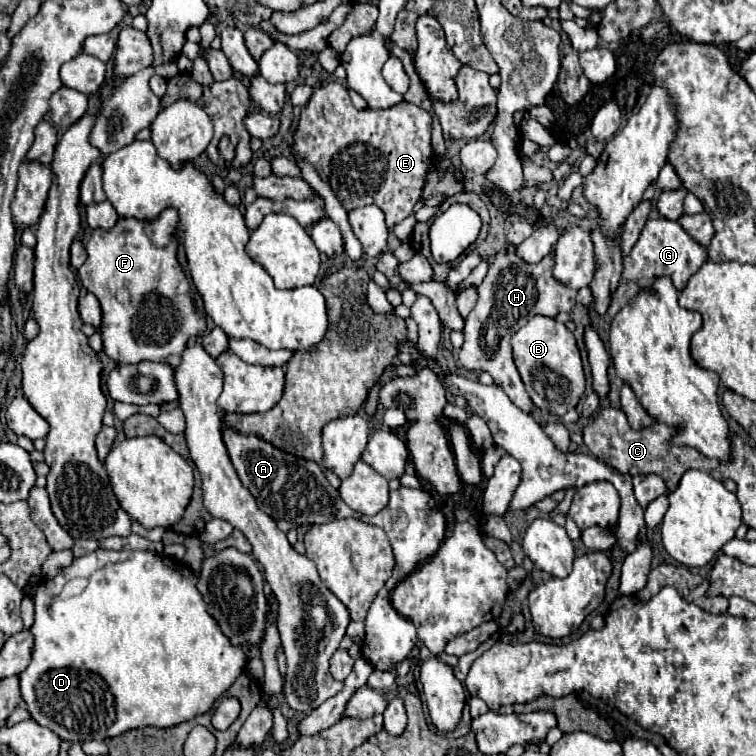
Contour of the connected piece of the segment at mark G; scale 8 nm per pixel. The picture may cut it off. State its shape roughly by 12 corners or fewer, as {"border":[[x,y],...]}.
{"border":[[649,219],[623,279],[669,277],[683,291],[707,249],[669,219]]}

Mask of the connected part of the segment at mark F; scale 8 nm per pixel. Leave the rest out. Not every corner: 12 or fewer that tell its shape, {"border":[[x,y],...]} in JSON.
{"border":[[179,213],[87,229],[103,351],[176,369],[207,329]]}

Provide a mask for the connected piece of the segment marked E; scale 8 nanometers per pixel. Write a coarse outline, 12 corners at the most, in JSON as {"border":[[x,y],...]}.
{"border":[[337,81],[315,89],[291,153],[345,211],[413,213],[431,113],[359,111]]}

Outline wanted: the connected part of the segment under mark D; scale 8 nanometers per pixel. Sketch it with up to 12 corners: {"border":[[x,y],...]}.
{"border":[[135,551],[29,629],[31,717],[111,739],[247,665],[191,567]]}

